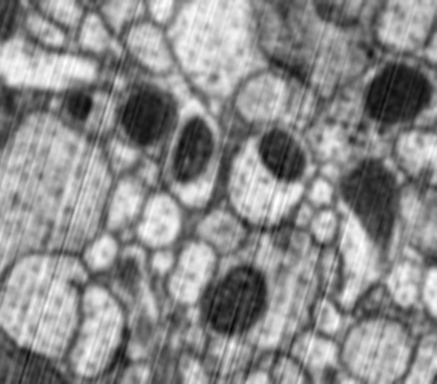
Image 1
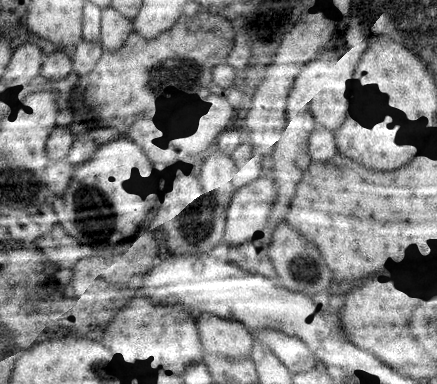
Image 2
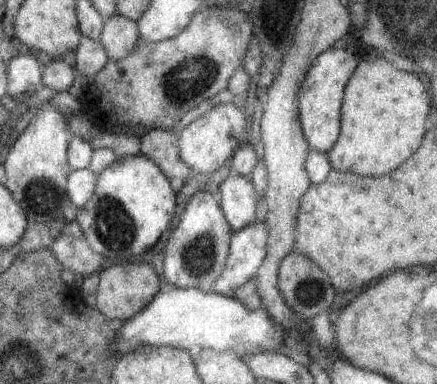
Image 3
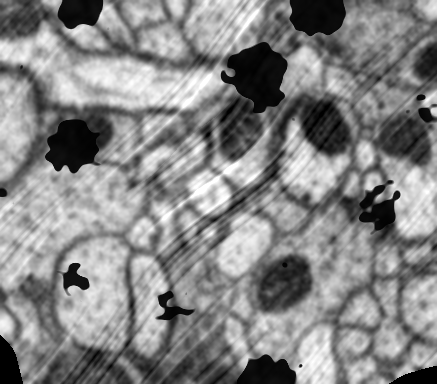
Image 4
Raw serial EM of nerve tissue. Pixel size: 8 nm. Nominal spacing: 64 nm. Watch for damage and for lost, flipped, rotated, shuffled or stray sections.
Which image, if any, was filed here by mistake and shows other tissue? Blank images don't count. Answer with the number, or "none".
none

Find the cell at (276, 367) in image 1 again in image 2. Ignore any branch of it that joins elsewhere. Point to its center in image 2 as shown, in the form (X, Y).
(127, 0)

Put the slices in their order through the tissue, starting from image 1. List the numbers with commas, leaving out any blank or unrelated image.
1, 4, 2, 3

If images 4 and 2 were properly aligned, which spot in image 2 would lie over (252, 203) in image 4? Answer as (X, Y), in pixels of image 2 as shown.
(186, 154)

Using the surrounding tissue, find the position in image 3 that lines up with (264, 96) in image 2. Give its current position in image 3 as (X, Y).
(277, 96)

